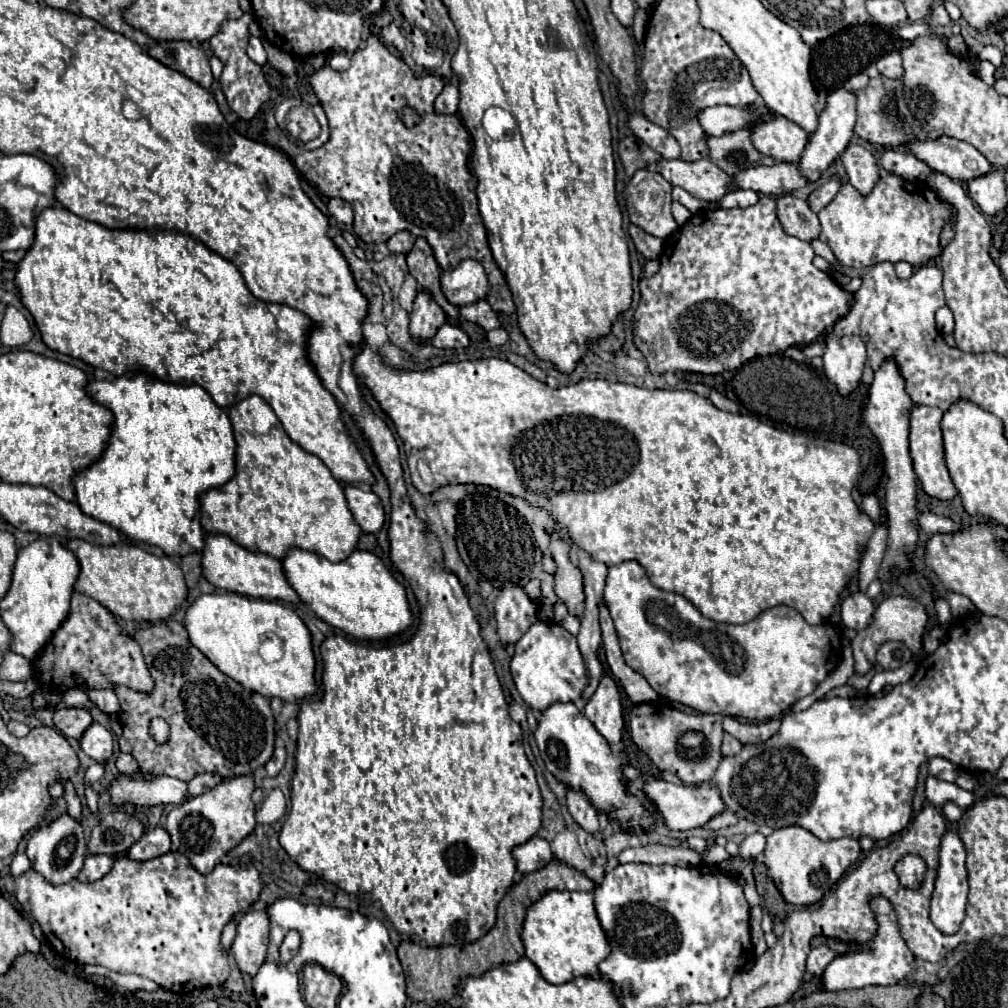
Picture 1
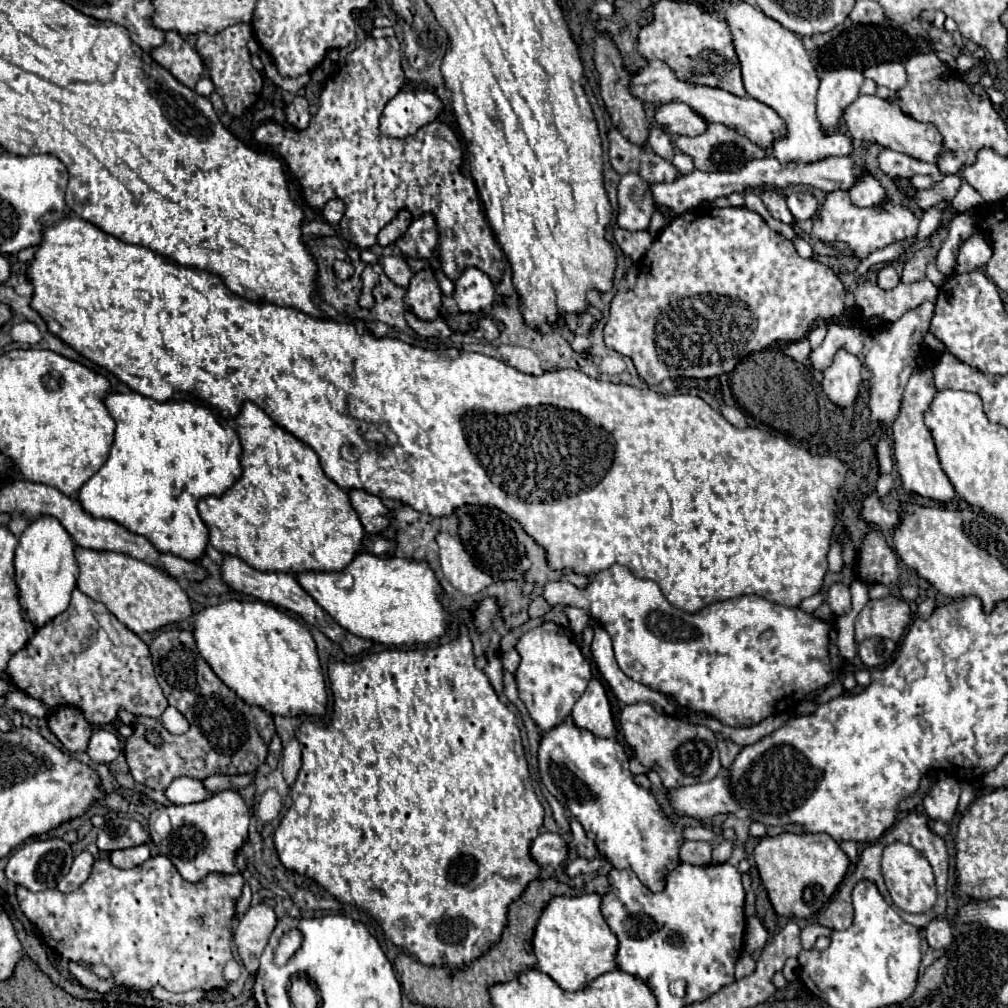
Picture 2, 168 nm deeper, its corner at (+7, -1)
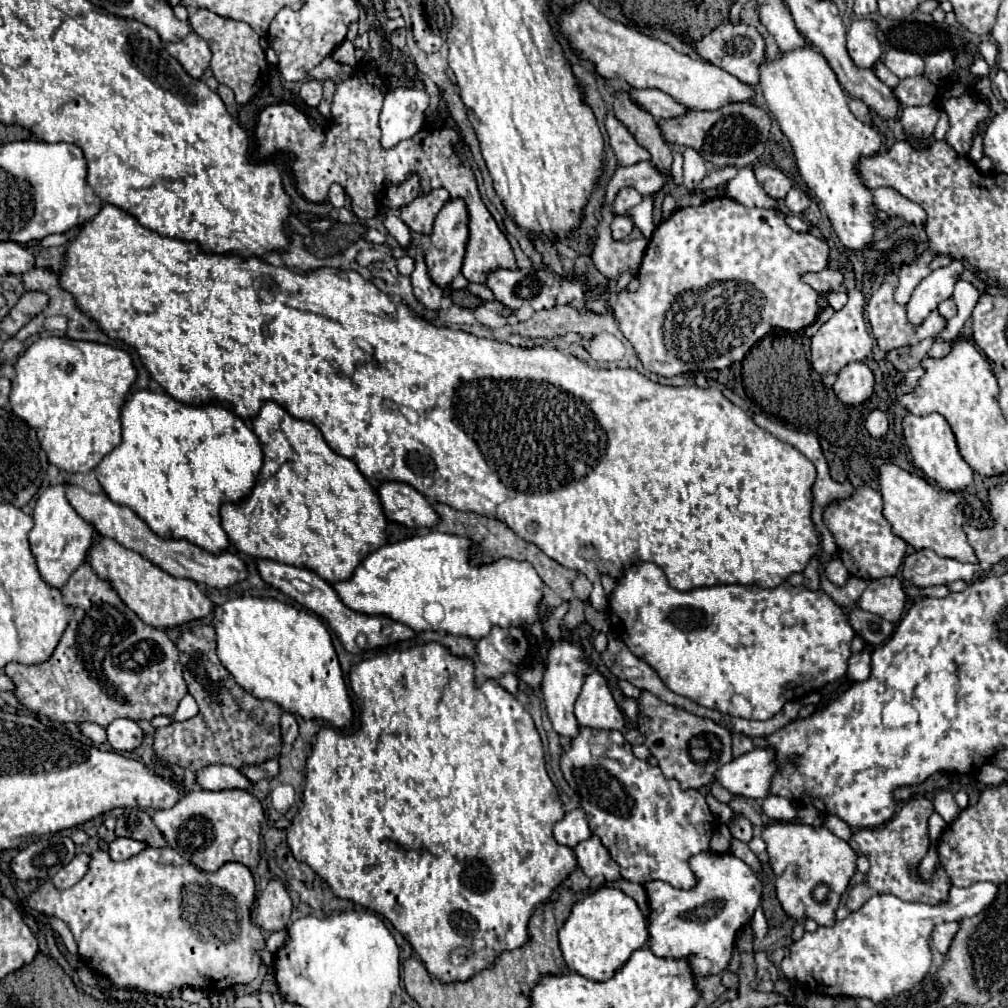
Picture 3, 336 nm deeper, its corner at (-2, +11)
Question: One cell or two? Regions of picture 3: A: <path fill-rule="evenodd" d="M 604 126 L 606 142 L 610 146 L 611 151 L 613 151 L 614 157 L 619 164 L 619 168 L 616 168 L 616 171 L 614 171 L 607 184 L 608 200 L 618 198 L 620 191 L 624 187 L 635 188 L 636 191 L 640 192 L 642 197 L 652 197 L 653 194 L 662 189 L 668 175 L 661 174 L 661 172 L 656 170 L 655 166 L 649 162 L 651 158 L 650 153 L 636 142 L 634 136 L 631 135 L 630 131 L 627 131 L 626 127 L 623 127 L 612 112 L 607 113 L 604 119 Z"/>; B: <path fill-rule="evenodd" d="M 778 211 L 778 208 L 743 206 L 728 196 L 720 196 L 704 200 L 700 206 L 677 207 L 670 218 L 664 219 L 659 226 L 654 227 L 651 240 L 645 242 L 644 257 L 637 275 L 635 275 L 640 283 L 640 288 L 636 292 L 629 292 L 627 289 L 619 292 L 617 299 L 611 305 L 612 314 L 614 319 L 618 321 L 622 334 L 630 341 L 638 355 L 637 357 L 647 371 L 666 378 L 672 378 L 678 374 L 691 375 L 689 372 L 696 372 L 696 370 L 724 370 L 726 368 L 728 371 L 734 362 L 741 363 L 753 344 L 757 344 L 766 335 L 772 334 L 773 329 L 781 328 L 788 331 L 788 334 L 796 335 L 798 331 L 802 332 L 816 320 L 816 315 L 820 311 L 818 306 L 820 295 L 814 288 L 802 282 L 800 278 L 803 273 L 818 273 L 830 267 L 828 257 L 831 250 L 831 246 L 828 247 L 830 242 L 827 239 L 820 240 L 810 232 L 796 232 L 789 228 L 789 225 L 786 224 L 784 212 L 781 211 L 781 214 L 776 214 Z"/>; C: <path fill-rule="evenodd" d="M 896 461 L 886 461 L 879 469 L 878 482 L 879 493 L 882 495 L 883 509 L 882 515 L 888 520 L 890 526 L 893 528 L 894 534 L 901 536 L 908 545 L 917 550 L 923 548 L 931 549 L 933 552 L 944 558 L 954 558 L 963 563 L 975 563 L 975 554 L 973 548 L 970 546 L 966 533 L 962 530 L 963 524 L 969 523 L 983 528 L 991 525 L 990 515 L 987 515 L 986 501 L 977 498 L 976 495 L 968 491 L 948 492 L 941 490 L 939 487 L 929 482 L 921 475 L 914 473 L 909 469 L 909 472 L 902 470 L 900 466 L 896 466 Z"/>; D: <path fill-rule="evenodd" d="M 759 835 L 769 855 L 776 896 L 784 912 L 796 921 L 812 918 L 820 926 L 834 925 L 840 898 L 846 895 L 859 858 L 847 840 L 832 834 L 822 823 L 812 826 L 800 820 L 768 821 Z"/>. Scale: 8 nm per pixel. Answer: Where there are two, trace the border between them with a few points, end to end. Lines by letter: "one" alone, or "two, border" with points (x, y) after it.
A: two, border (648, 161), (639, 160), (629, 165), (619, 166)
B: one
C: one
D: one

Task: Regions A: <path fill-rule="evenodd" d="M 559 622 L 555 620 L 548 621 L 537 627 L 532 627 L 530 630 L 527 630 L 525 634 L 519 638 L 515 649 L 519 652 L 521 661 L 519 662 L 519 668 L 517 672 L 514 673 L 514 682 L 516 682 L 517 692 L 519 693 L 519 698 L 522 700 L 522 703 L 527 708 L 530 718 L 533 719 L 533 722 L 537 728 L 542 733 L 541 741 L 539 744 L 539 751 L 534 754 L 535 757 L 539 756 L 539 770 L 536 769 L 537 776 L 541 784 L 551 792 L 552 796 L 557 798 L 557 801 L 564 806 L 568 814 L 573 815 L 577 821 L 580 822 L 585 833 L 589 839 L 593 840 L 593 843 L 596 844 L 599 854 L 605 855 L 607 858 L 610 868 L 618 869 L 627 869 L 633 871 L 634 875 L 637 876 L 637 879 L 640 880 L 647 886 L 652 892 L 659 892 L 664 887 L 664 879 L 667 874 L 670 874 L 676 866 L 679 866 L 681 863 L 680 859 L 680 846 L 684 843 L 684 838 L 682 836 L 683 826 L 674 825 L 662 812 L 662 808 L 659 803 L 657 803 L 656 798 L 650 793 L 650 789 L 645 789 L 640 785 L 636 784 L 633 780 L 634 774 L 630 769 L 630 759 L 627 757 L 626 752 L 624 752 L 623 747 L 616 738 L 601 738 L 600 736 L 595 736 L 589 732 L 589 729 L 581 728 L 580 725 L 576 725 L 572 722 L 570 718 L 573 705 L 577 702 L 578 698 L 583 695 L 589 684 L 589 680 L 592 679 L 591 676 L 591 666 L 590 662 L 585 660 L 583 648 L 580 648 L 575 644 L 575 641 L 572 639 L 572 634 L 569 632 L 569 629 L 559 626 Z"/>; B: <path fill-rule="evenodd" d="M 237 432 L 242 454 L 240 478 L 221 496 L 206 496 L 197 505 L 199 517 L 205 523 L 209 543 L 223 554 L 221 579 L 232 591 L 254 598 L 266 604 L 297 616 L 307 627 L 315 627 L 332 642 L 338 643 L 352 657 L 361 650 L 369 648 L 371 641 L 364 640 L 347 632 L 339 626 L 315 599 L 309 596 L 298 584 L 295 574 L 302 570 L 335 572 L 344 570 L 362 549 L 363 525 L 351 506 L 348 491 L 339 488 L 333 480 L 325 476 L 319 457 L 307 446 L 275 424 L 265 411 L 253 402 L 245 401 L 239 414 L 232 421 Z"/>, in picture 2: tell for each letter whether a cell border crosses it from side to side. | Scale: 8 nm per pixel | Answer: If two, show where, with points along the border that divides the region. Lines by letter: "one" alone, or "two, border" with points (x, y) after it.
A: two, border (569, 718), (559, 721), (542, 733)
B: two, border (223, 554), (236, 554), (257, 569), (289, 571), (293, 575)

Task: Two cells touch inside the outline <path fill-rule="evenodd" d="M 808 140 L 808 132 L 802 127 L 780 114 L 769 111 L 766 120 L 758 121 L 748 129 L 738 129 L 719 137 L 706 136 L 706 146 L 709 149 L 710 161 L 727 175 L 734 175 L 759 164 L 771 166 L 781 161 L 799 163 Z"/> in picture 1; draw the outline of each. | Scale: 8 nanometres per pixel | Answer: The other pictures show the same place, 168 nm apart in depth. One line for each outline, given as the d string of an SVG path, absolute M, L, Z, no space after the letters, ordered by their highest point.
M769 111L766 120L754 123L754 125L748 128L748 131L752 145L756 147L756 150L762 153L762 155L773 157L775 162L799 163L809 140L808 132L804 131L802 127L772 111Z
M738 129L719 137L706 136L706 146L710 161L727 175L759 164L771 166L775 163L773 157L762 155L752 145L748 129Z

